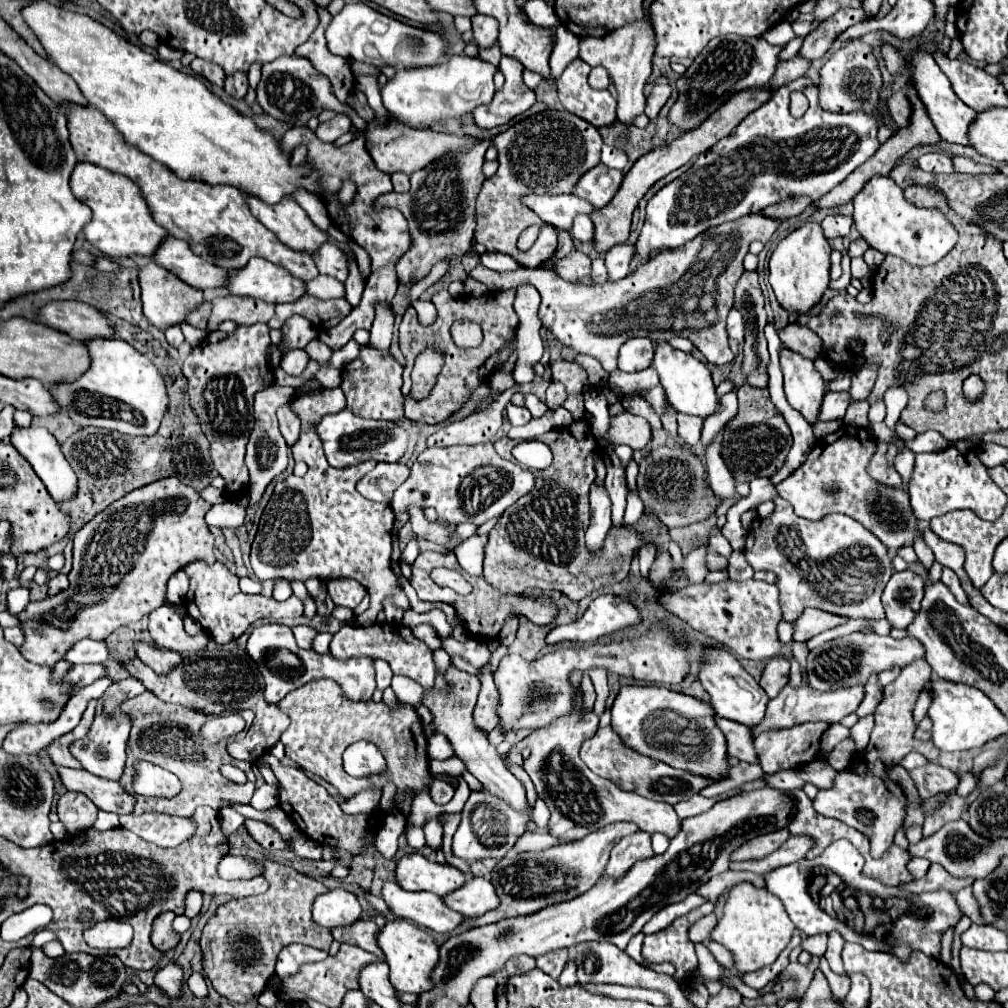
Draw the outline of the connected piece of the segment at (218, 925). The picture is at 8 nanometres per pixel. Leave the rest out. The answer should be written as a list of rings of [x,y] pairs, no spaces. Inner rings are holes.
[[[274,861],[260,863],[266,867],[264,877],[268,879],[270,889],[264,895],[244,897],[220,905],[216,915],[206,923],[200,939],[204,975],[210,979],[212,987],[232,1003],[256,1001],[262,995],[268,981],[274,977],[276,957],[286,945],[304,943],[328,949],[334,941],[332,933],[312,919],[312,903],[318,895],[326,893],[328,887],[298,873],[290,865]]]

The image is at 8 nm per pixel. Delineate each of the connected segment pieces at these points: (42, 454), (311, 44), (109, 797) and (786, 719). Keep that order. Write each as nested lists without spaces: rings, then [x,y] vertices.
[[[14,427],[12,431],[12,445],[20,451],[20,455],[32,465],[32,469],[36,471],[36,475],[42,479],[42,483],[46,485],[48,493],[52,499],[56,499],[56,503],[64,503],[70,501],[72,497],[76,497],[78,493],[78,479],[76,473],[72,471],[70,463],[66,461],[66,457],[62,455],[56,439],[42,427],[28,427],[28,429],[20,429]]]
[[[316,7],[316,9],[318,9],[320,23],[318,23],[316,31],[310,35],[310,39],[296,49],[296,55],[306,57],[314,65],[316,71],[324,73],[332,83],[332,93],[336,95],[336,99],[340,99],[344,103],[348,97],[348,91],[354,83],[354,75],[350,71],[350,63],[346,59],[340,59],[338,55],[332,55],[326,47],[324,31],[326,31],[332,15],[324,7]]]
[[[58,767],[58,773],[68,791],[80,791],[88,795],[98,809],[116,815],[126,815],[134,811],[136,799],[124,787],[120,787],[118,781],[108,781],[88,771],[74,771],[68,767]]]
[[[786,685],[786,687],[780,691],[778,697],[770,699],[768,709],[766,709],[766,717],[764,717],[764,721],[762,721],[760,725],[756,725],[754,735],[756,735],[756,731],[764,731],[764,727],[780,727],[780,729],[784,729],[784,727],[794,727],[794,725],[798,725],[798,723],[806,723],[806,721],[828,721],[828,723],[838,723],[842,717],[854,713],[862,699],[864,699],[864,685],[846,687],[846,689],[836,689],[836,691],[814,691],[814,689],[804,687],[804,685],[802,685],[802,687],[790,687],[790,685]]]

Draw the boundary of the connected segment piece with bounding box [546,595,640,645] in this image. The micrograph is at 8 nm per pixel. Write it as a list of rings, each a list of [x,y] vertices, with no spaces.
[[[600,595],[590,603],[586,613],[578,621],[570,623],[570,625],[554,627],[548,633],[546,643],[548,645],[560,643],[560,641],[588,643],[588,641],[596,641],[604,635],[616,633],[624,627],[636,625],[638,621],[640,621],[638,609],[634,605],[630,605],[630,601],[626,597]]]

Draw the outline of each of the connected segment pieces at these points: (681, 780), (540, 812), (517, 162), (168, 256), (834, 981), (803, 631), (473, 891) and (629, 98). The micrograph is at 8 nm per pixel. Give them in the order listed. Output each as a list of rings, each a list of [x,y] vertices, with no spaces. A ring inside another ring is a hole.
[[[598,727],[594,737],[586,739],[580,749],[582,761],[600,777],[610,779],[624,791],[636,791],[642,797],[666,801],[670,805],[676,805],[678,801],[692,797],[694,793],[700,793],[706,785],[710,785],[710,779],[700,779],[698,775],[688,775],[686,771],[676,771],[668,767],[666,763],[656,763],[654,759],[648,759],[644,755],[636,755],[636,751],[624,747],[620,737],[612,731],[612,727]]]
[[[542,799],[536,801],[536,809],[534,809],[534,823],[536,823],[536,829],[538,831],[548,831],[548,819],[550,819],[550,811],[548,807],[544,805]]]
[[[544,111],[496,135],[492,143],[498,149],[500,167],[484,181],[476,199],[478,225],[474,241],[486,245],[488,251],[500,251],[514,257],[522,267],[540,267],[540,263],[544,263],[544,259],[556,251],[556,231],[552,225],[542,223],[534,211],[528,211],[528,207],[520,203],[520,195],[528,191],[570,193],[576,179],[600,163],[602,137],[594,125],[574,117],[568,111]],[[530,225],[542,225],[542,231],[532,249],[522,253],[518,251],[516,241],[520,231]]]
[[[168,237],[154,255],[154,261],[164,269],[176,273],[194,289],[220,289],[228,281],[228,271],[198,257],[182,239]]]
[[[822,959],[822,961],[820,961],[818,969],[820,969],[820,971],[824,973],[824,977],[828,979],[828,985],[830,985],[832,993],[834,993],[838,999],[844,999],[844,997],[846,997],[846,993],[848,993],[848,977],[846,977],[846,975],[836,975],[834,971],[830,971],[830,967],[828,967],[826,959]]]
[[[808,609],[794,623],[794,635],[796,635],[794,639],[798,639],[798,635],[804,635],[804,641],[808,641],[810,637],[814,637],[814,635],[826,631],[826,629],[838,627],[846,621],[848,621],[846,617],[838,617],[838,615],[832,615],[832,613],[826,613],[826,611],[818,611],[818,609]]]
[[[472,877],[460,891],[444,897],[444,903],[454,911],[460,911],[464,917],[480,917],[488,911],[498,909],[500,899],[494,885],[484,877]]]
[[[648,13],[644,19],[636,23],[628,23],[606,37],[584,37],[580,41],[580,57],[590,65],[590,67],[606,67],[616,91],[618,91],[618,121],[626,127],[632,127],[632,119],[640,113],[644,113],[646,97],[644,97],[644,85],[646,79],[652,73],[652,55],[656,49],[656,39],[652,25],[648,23]]]

